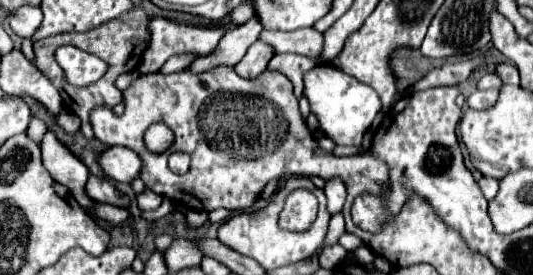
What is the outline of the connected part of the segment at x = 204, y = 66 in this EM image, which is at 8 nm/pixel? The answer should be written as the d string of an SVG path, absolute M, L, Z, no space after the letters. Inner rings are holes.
M255 16L239 28L229 28L219 40L217 48L205 56L197 56L187 70L191 70L193 74L201 74L217 66L235 66L245 56L247 48L259 38L261 30L263 28L259 28L259 20L255 20Z

